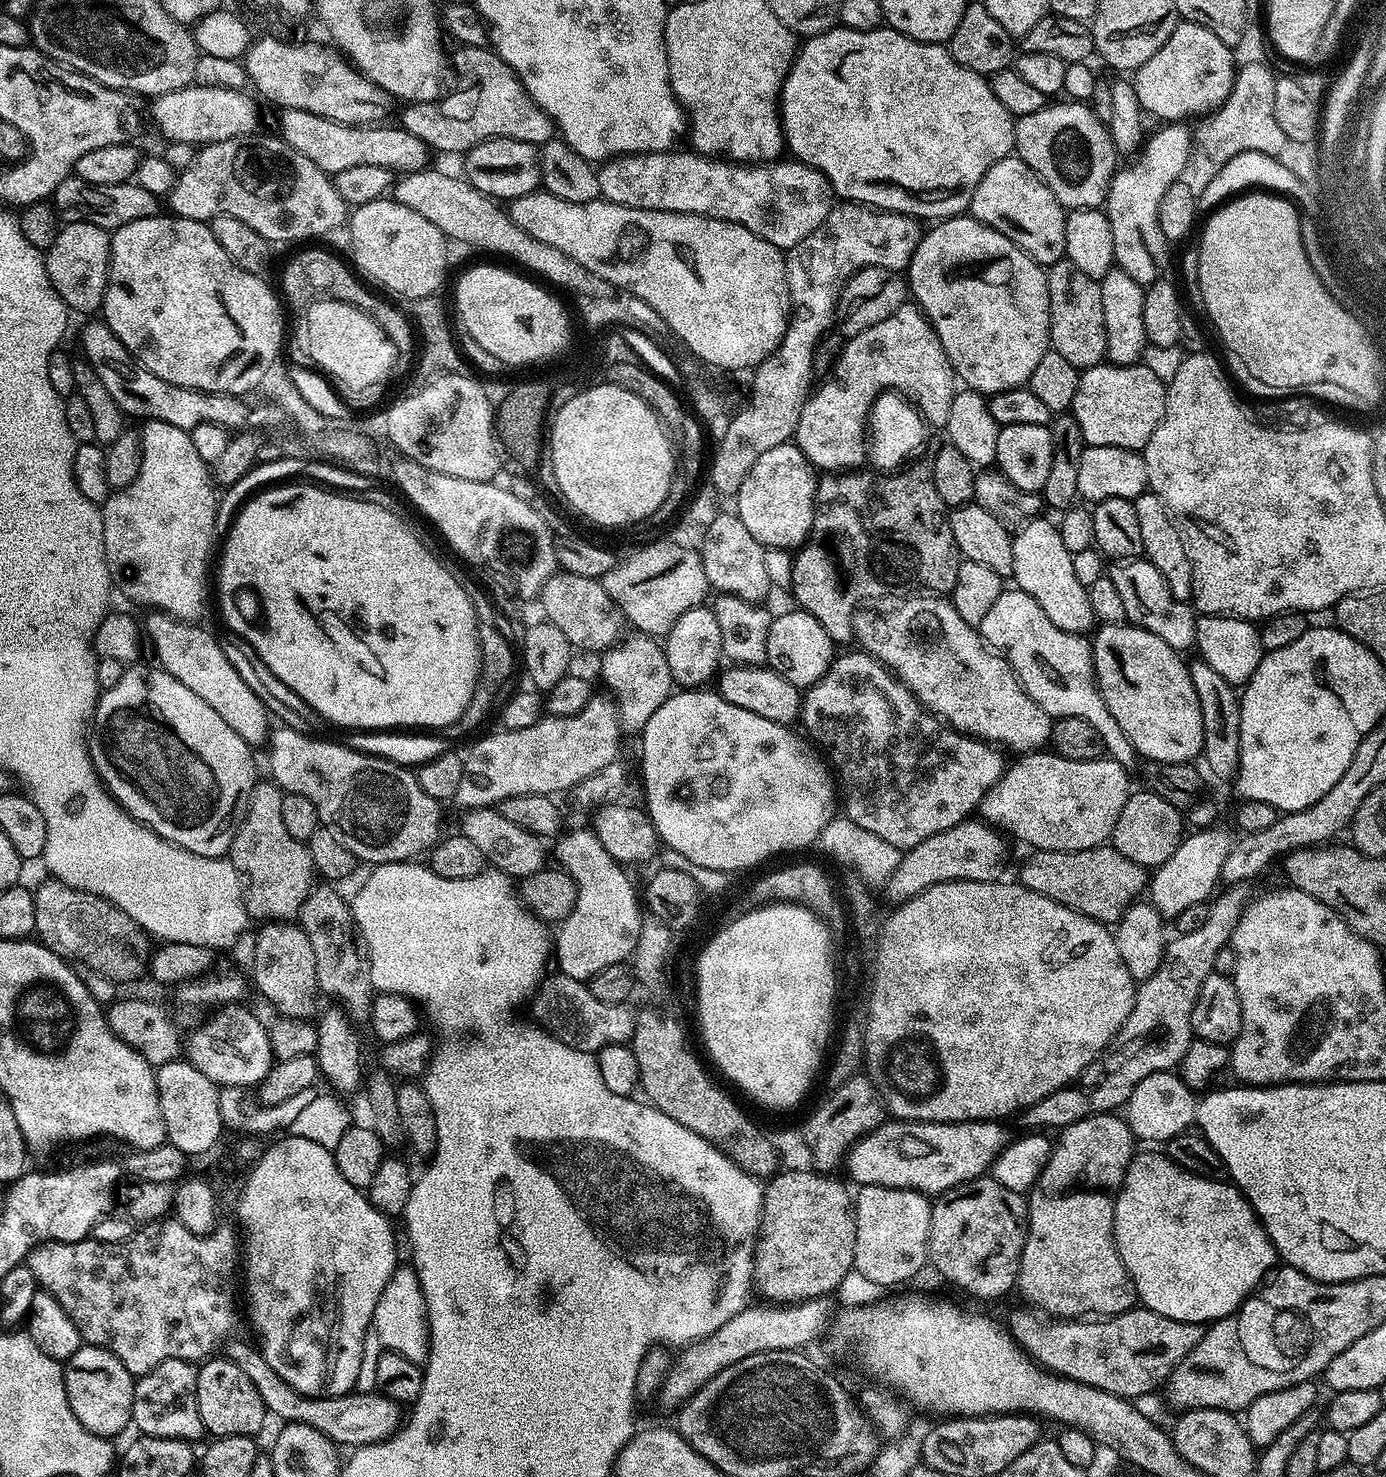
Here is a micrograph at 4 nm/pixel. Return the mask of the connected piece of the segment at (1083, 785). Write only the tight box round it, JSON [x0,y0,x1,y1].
[978,750,1130,852]

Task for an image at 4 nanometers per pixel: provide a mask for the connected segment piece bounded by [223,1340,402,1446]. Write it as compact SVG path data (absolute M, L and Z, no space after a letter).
M232 1340L225 1346L223 1355L230 1362L234 1362L234 1366L242 1370L242 1374L248 1375L250 1382L254 1382L258 1394L262 1394L265 1409L271 1415L273 1412L280 1422L299 1422L314 1426L331 1437L338 1446L376 1444L380 1440L389 1440L402 1427L401 1401L388 1394L381 1394L376 1390L353 1390L343 1396L305 1398L285 1380L278 1378L278 1374L268 1365L255 1343L247 1344L244 1340Z

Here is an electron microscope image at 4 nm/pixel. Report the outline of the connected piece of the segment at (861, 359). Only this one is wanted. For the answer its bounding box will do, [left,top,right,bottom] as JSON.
[794,302,954,470]

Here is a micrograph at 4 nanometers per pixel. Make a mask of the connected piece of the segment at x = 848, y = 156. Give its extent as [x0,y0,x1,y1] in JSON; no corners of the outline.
[779,26,1016,217]

